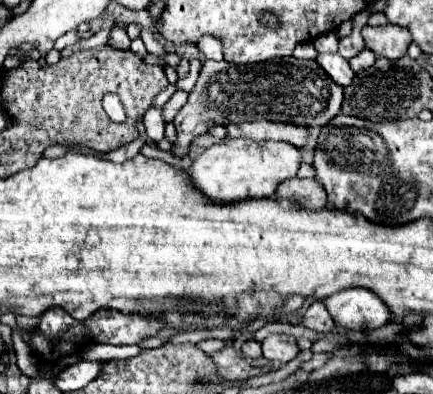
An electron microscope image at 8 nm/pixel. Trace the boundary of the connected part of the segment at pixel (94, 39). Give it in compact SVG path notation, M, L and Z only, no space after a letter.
M112 23L110 27L104 27L104 29L100 29L98 33L94 33L90 39L84 39L84 41L80 41L78 45L66 47L66 49L62 51L62 57L64 57L64 55L68 55L68 53L72 53L72 51L76 51L76 49L90 49L90 47L102 47L102 45L106 45L106 43L108 43L108 37L110 37L110 31L112 31L112 27L116 27L116 25Z

